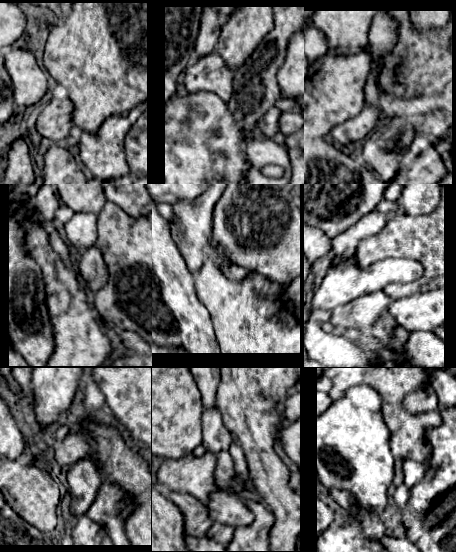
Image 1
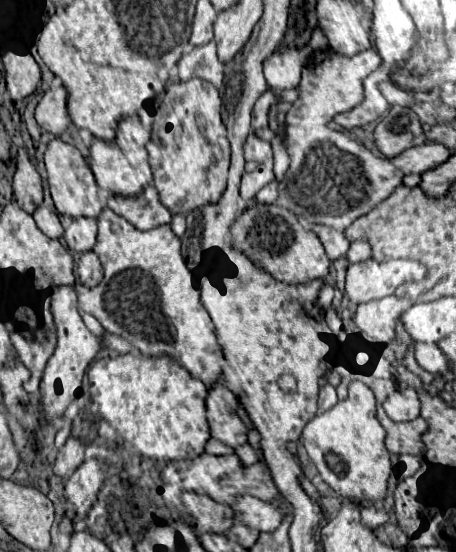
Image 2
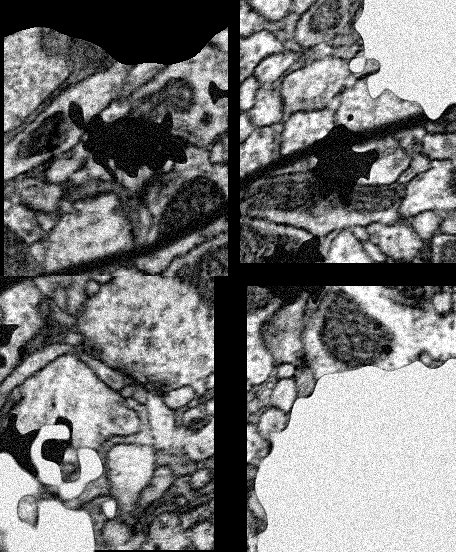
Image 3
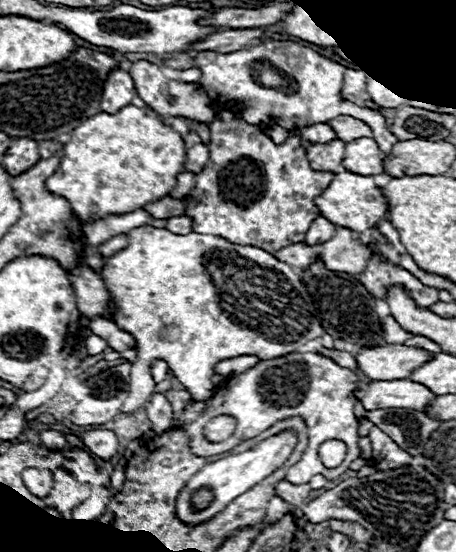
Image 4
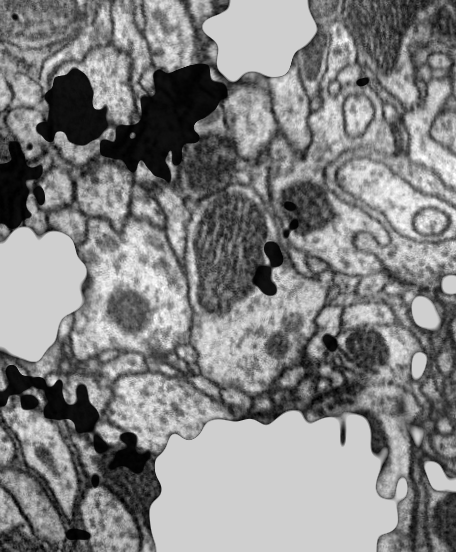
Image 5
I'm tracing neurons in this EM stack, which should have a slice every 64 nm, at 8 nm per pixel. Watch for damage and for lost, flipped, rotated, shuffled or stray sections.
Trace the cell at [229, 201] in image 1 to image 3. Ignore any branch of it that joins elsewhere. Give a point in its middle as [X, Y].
[283, 335]

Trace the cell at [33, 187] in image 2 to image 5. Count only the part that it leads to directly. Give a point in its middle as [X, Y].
[36, 221]

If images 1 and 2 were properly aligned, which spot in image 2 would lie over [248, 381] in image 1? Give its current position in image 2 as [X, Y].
[274, 370]

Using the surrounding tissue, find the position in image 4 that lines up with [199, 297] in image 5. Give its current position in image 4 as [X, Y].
[235, 255]

